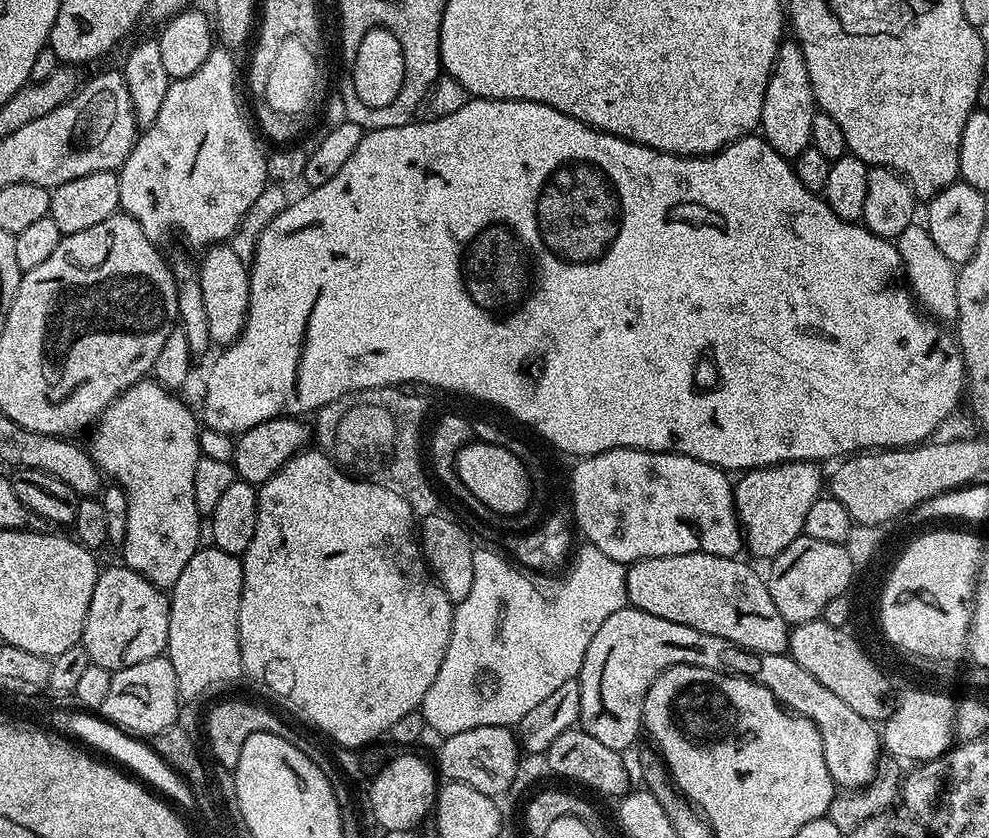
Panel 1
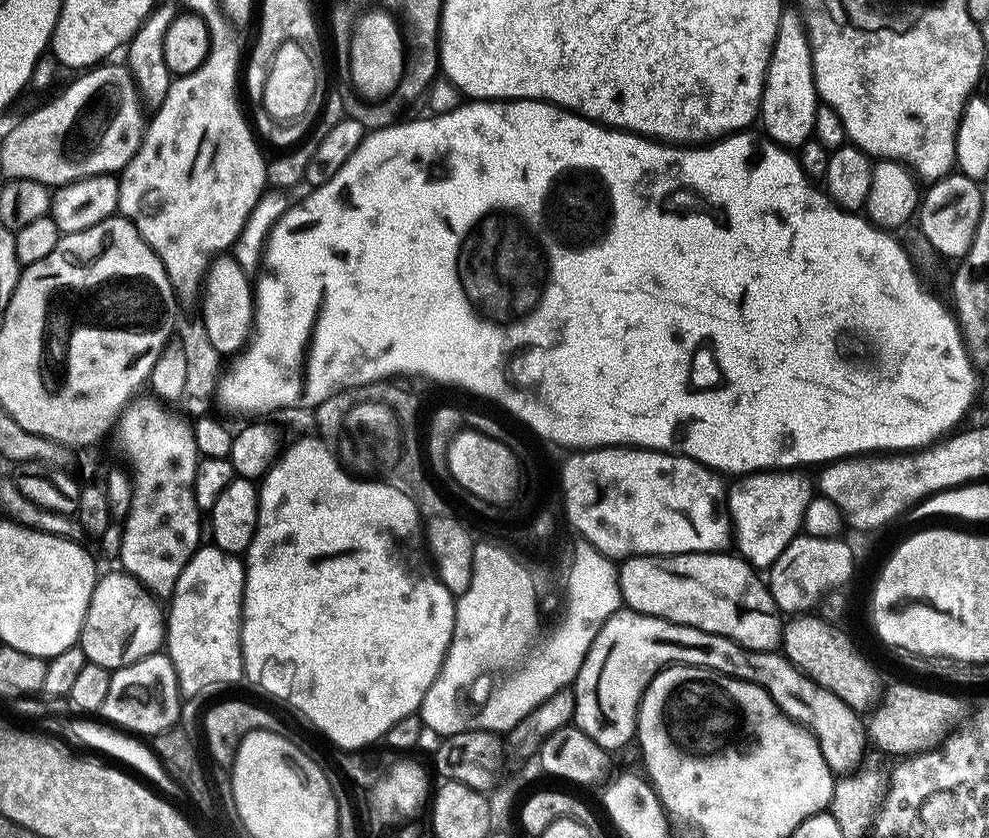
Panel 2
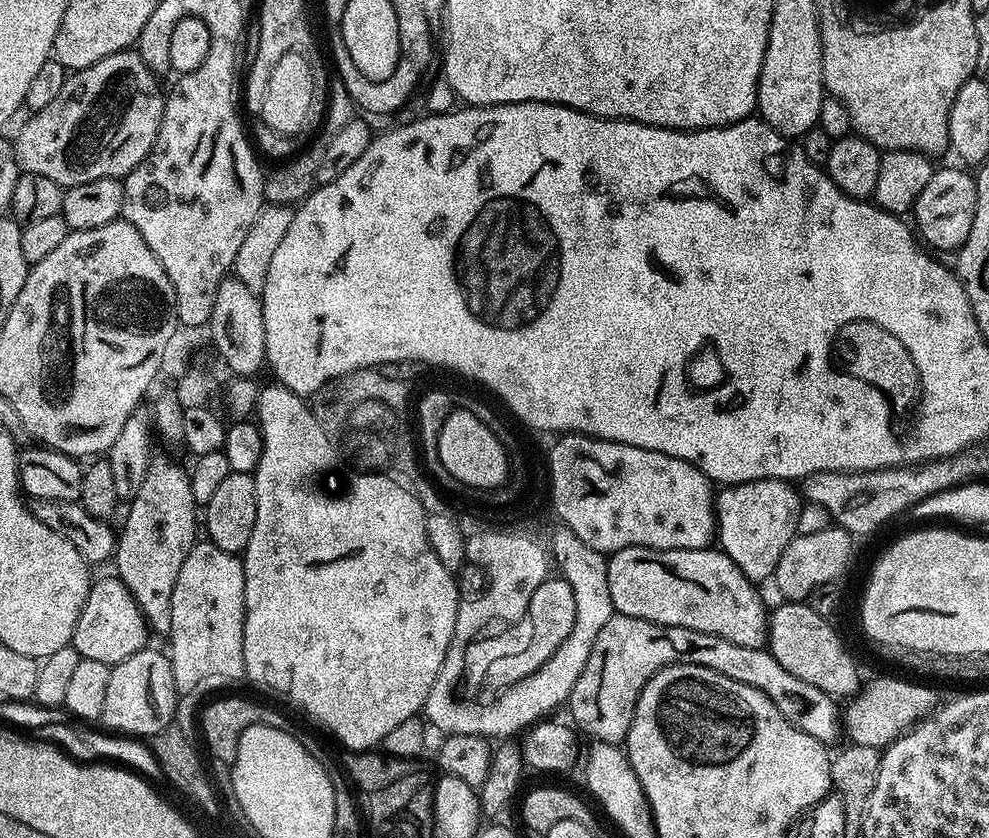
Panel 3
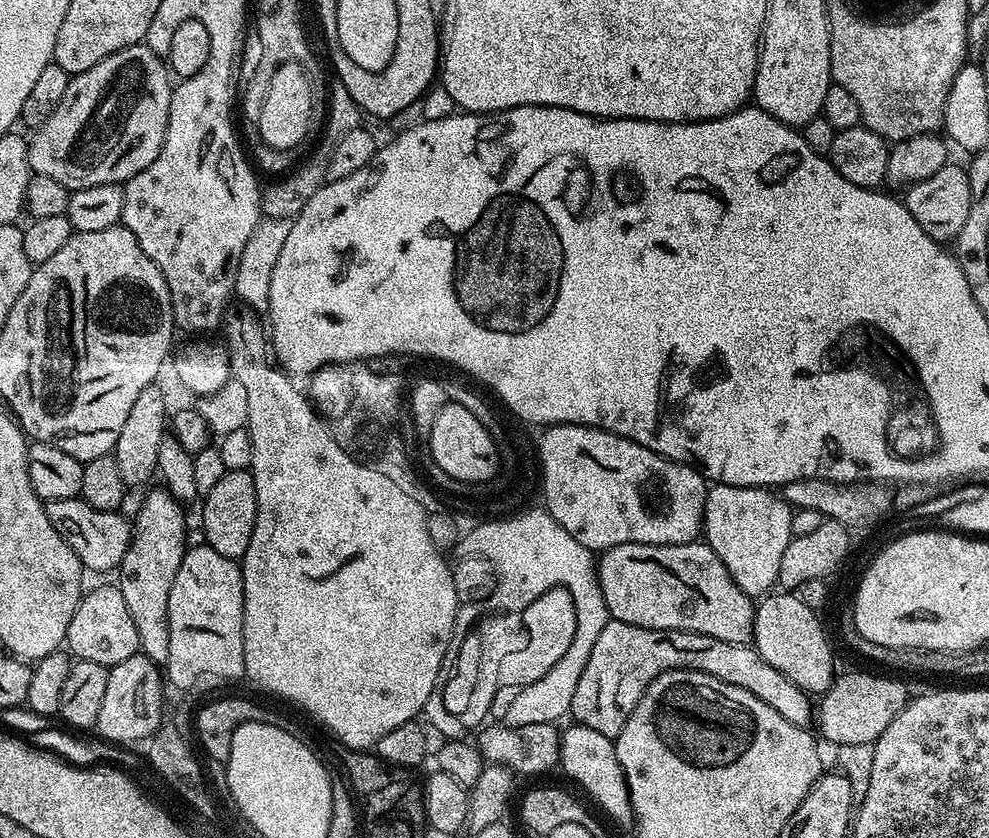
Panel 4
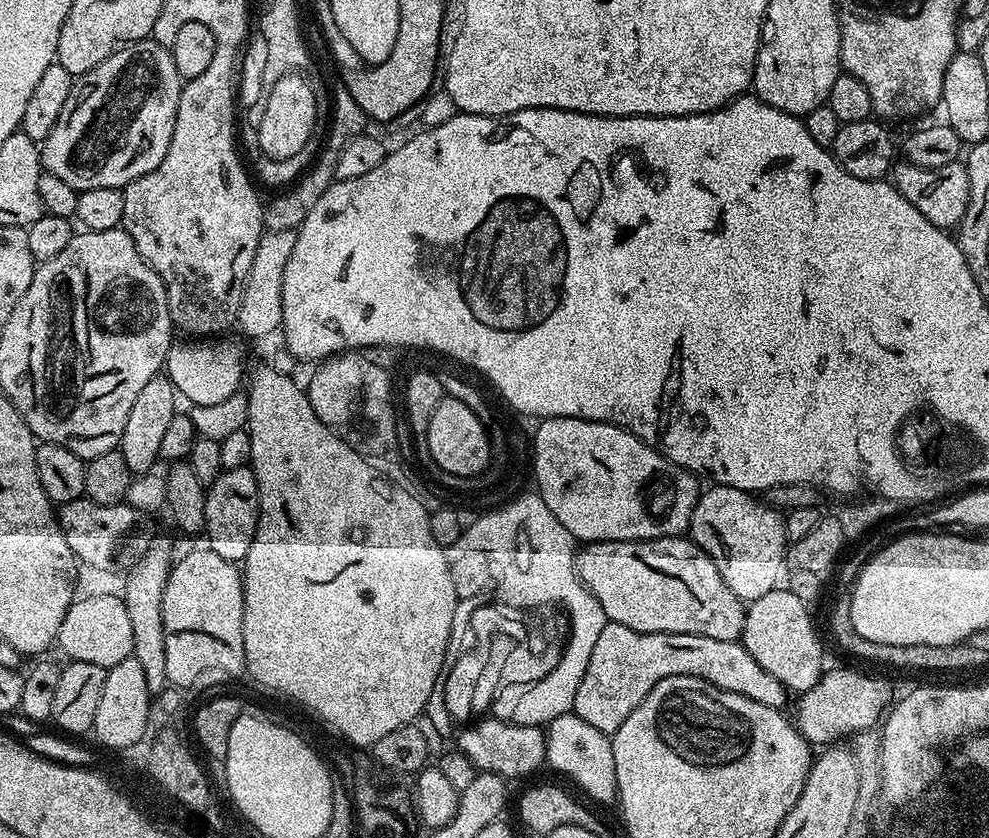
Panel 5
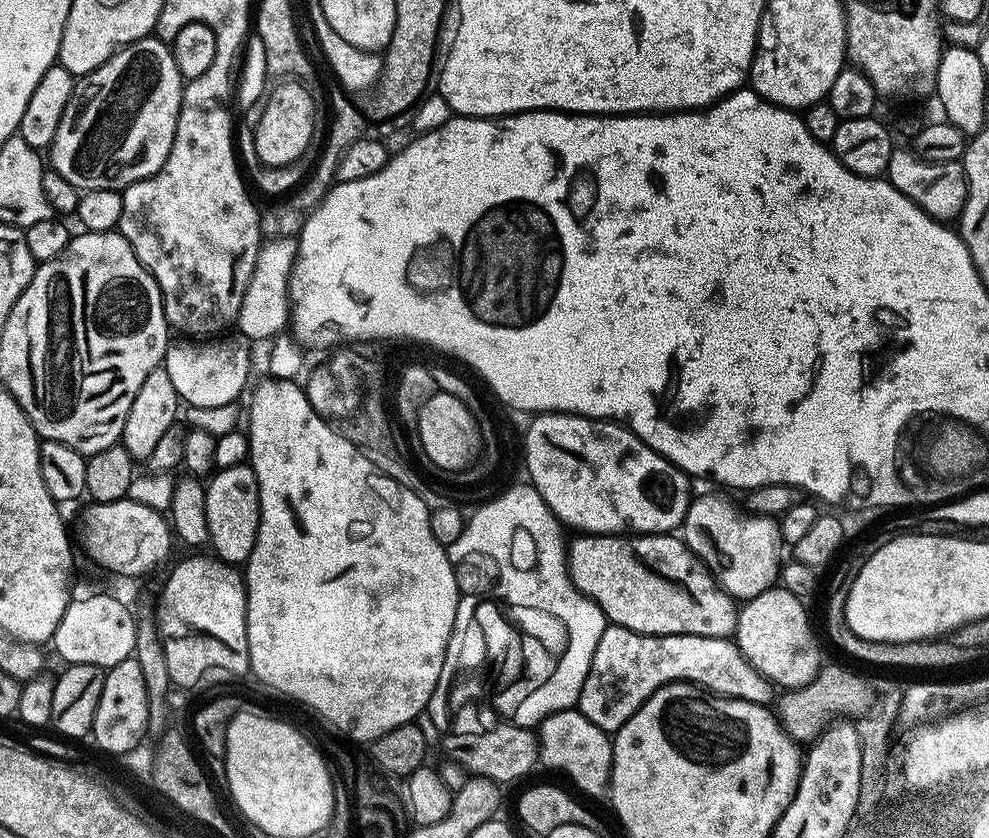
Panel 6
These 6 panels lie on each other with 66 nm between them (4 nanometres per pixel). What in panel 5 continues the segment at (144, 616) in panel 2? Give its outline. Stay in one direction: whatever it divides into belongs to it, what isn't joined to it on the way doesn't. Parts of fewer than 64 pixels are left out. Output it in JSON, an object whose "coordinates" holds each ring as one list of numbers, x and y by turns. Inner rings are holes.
{"coordinates":[[119,595,84,596,81,600,80,597,73,599,66,618,62,618,58,648,72,660,94,662,109,669,132,656,133,638,134,630,130,630,130,614,126,614,126,606]]}

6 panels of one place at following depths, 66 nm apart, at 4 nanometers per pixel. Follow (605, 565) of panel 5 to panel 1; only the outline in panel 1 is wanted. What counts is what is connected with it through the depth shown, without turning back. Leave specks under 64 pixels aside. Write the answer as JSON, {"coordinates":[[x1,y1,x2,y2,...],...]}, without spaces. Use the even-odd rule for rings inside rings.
{"coordinates":[[695,552,694,554,655,556,650,559,638,560,627,569,627,592,629,603,633,607,642,609,643,612,654,614,654,616,658,618,666,618,670,622,678,622,682,626,690,626,694,630,702,630,702,634,714,634,718,638,726,638,730,642,742,646,748,652,778,654,779,656,783,656,788,652,788,637,790,635,790,625,788,621,782,618,782,614,778,614,778,606,774,606,774,602,770,598,770,590,768,589,767,583,762,579,761,573,759,576,750,565,743,564,743,562,740,561,740,558]]}

